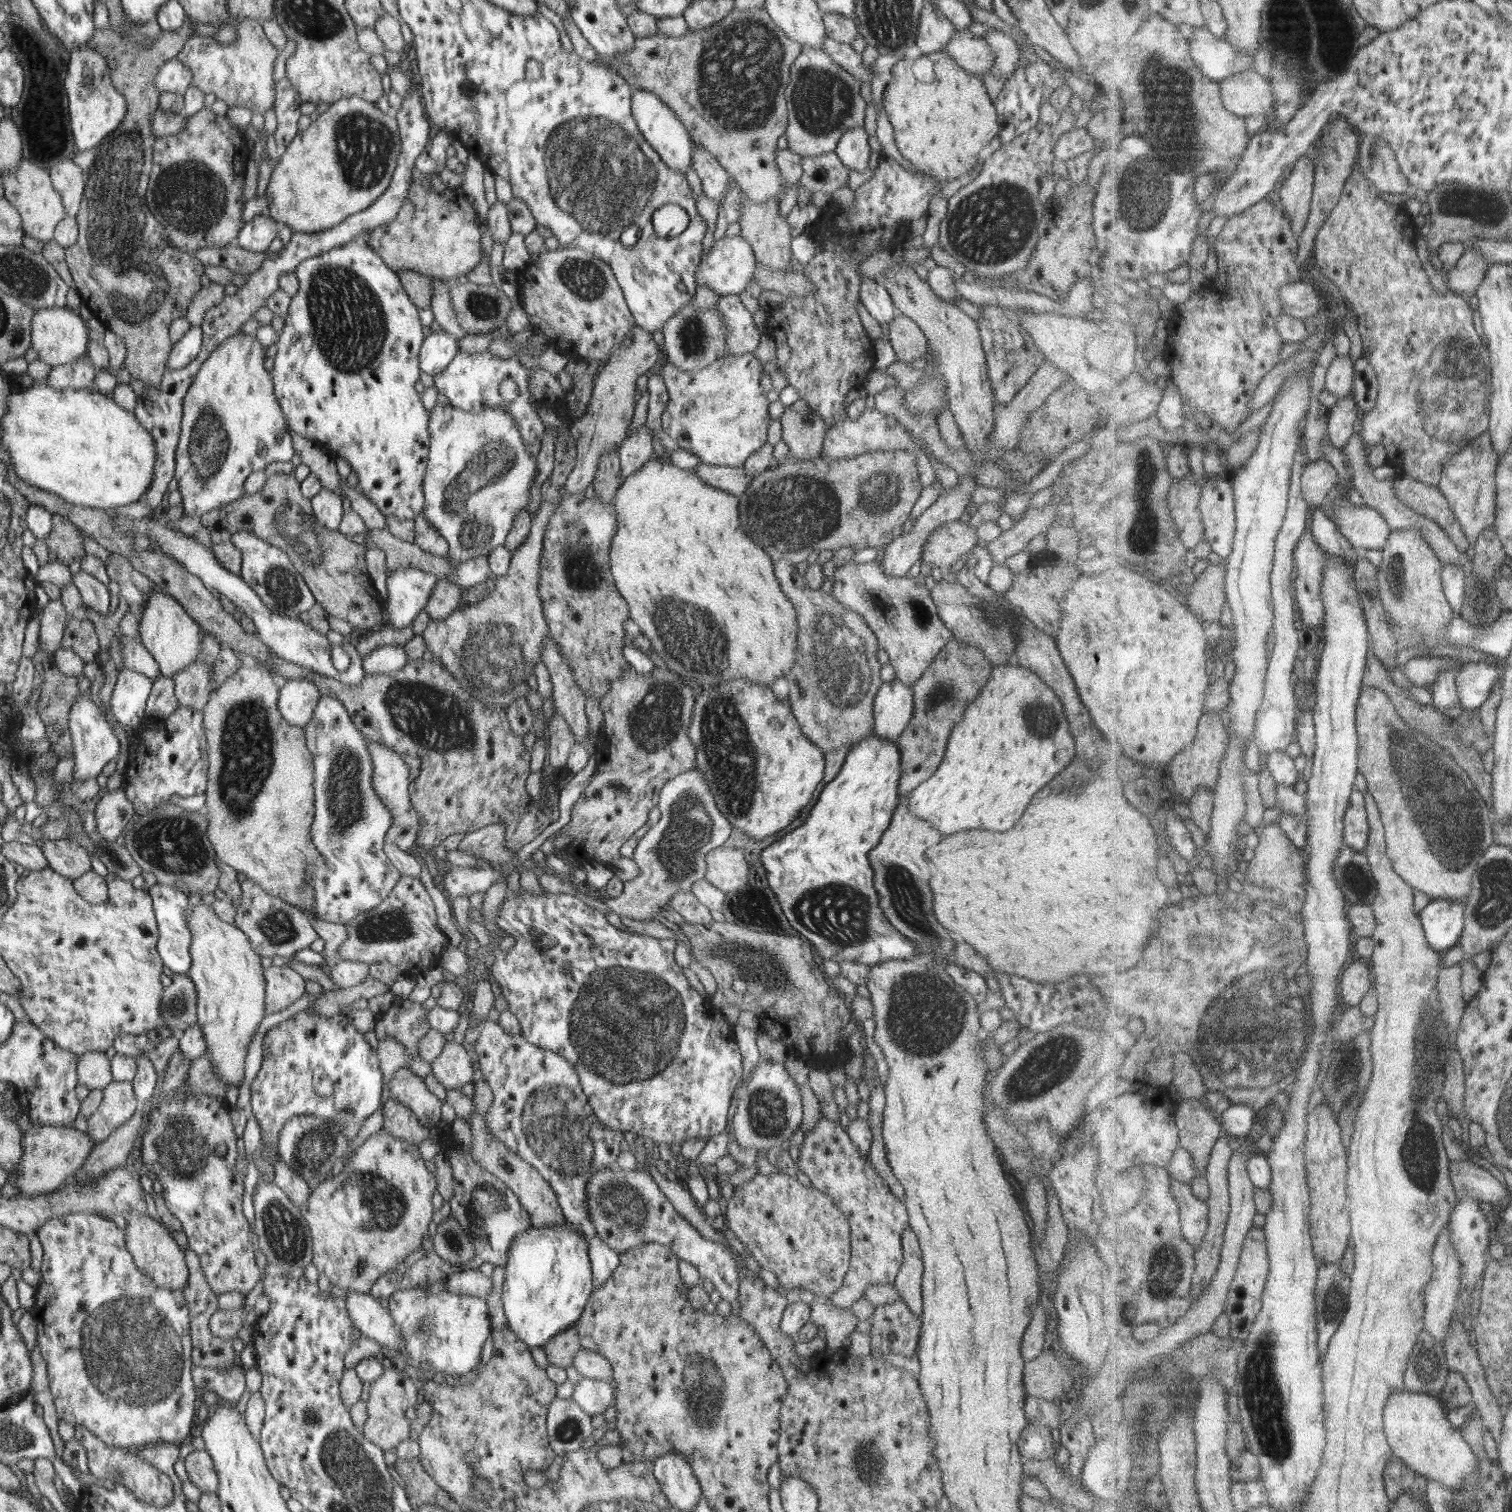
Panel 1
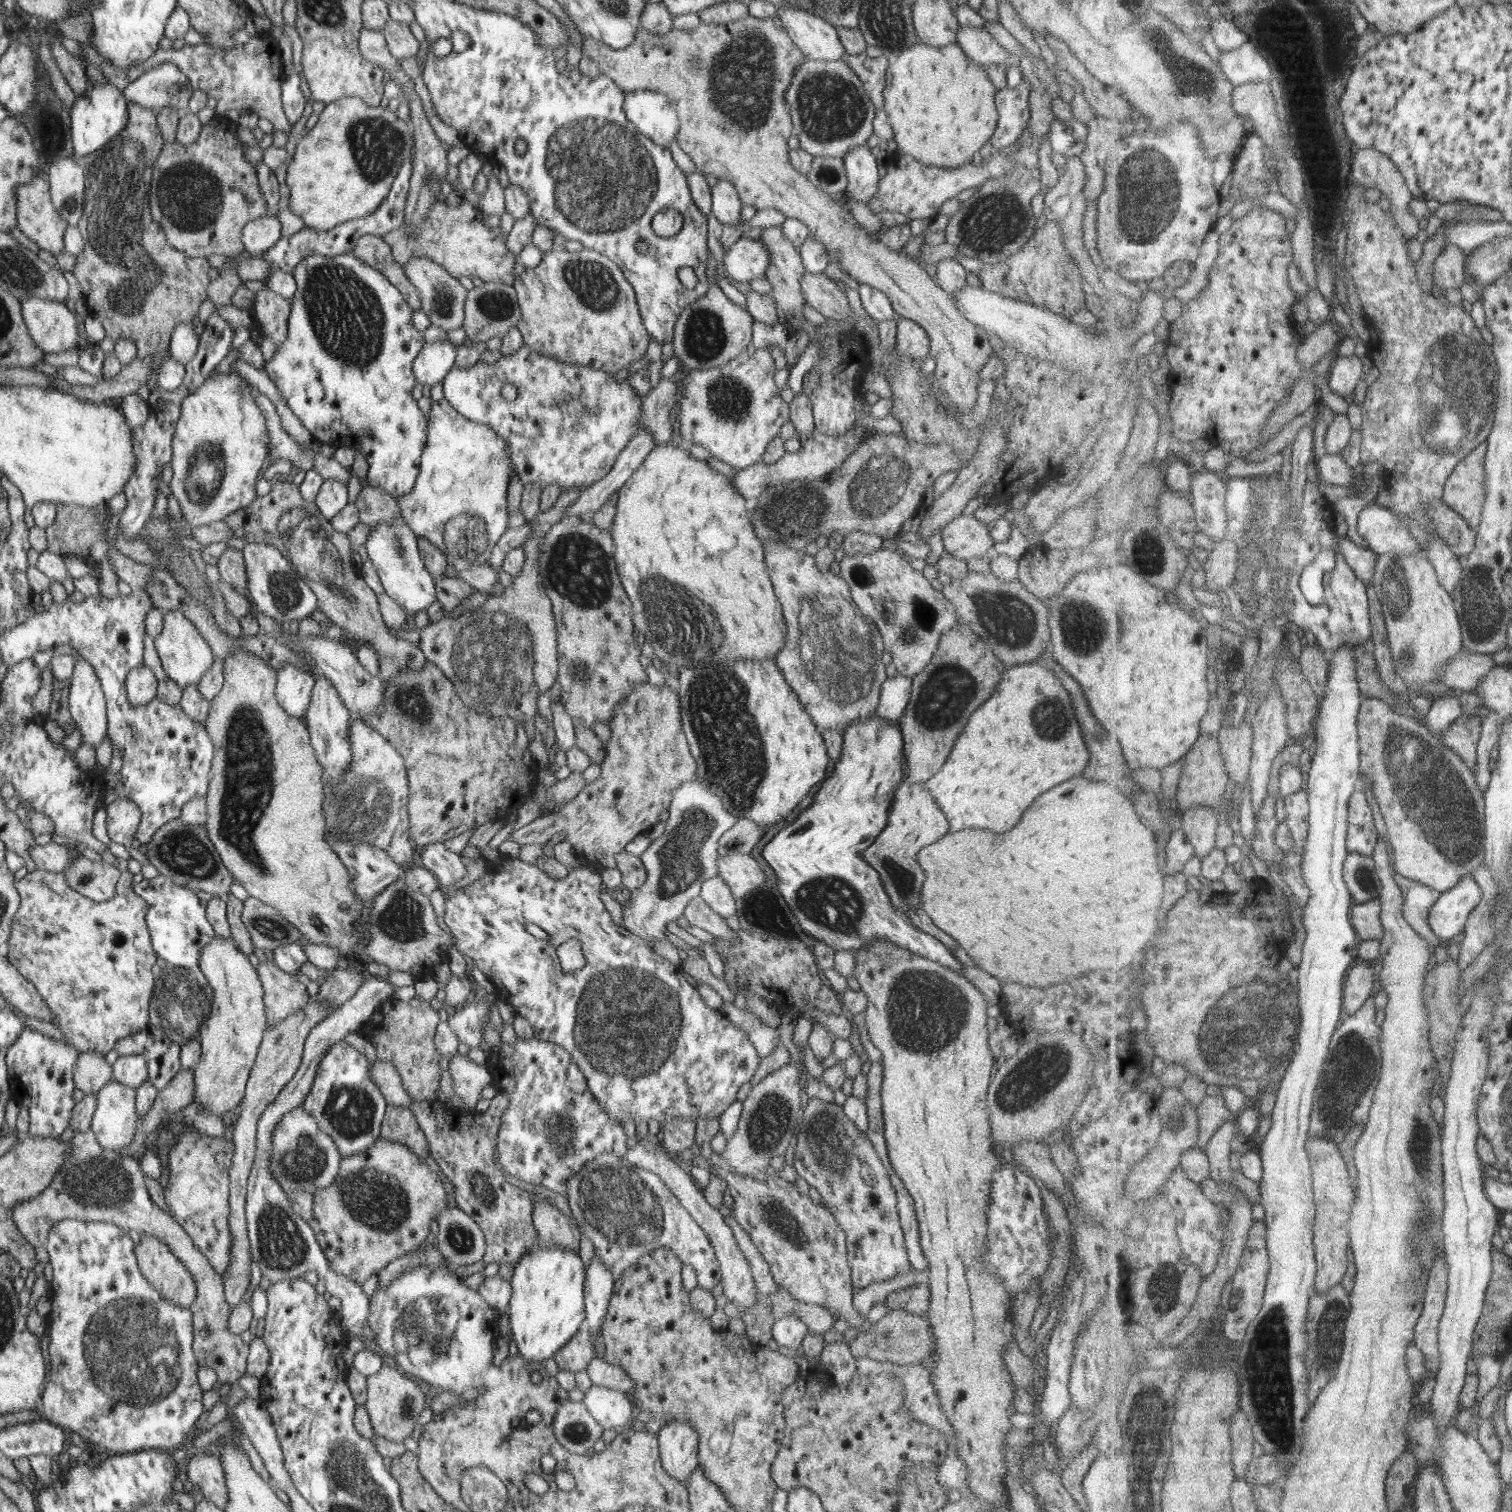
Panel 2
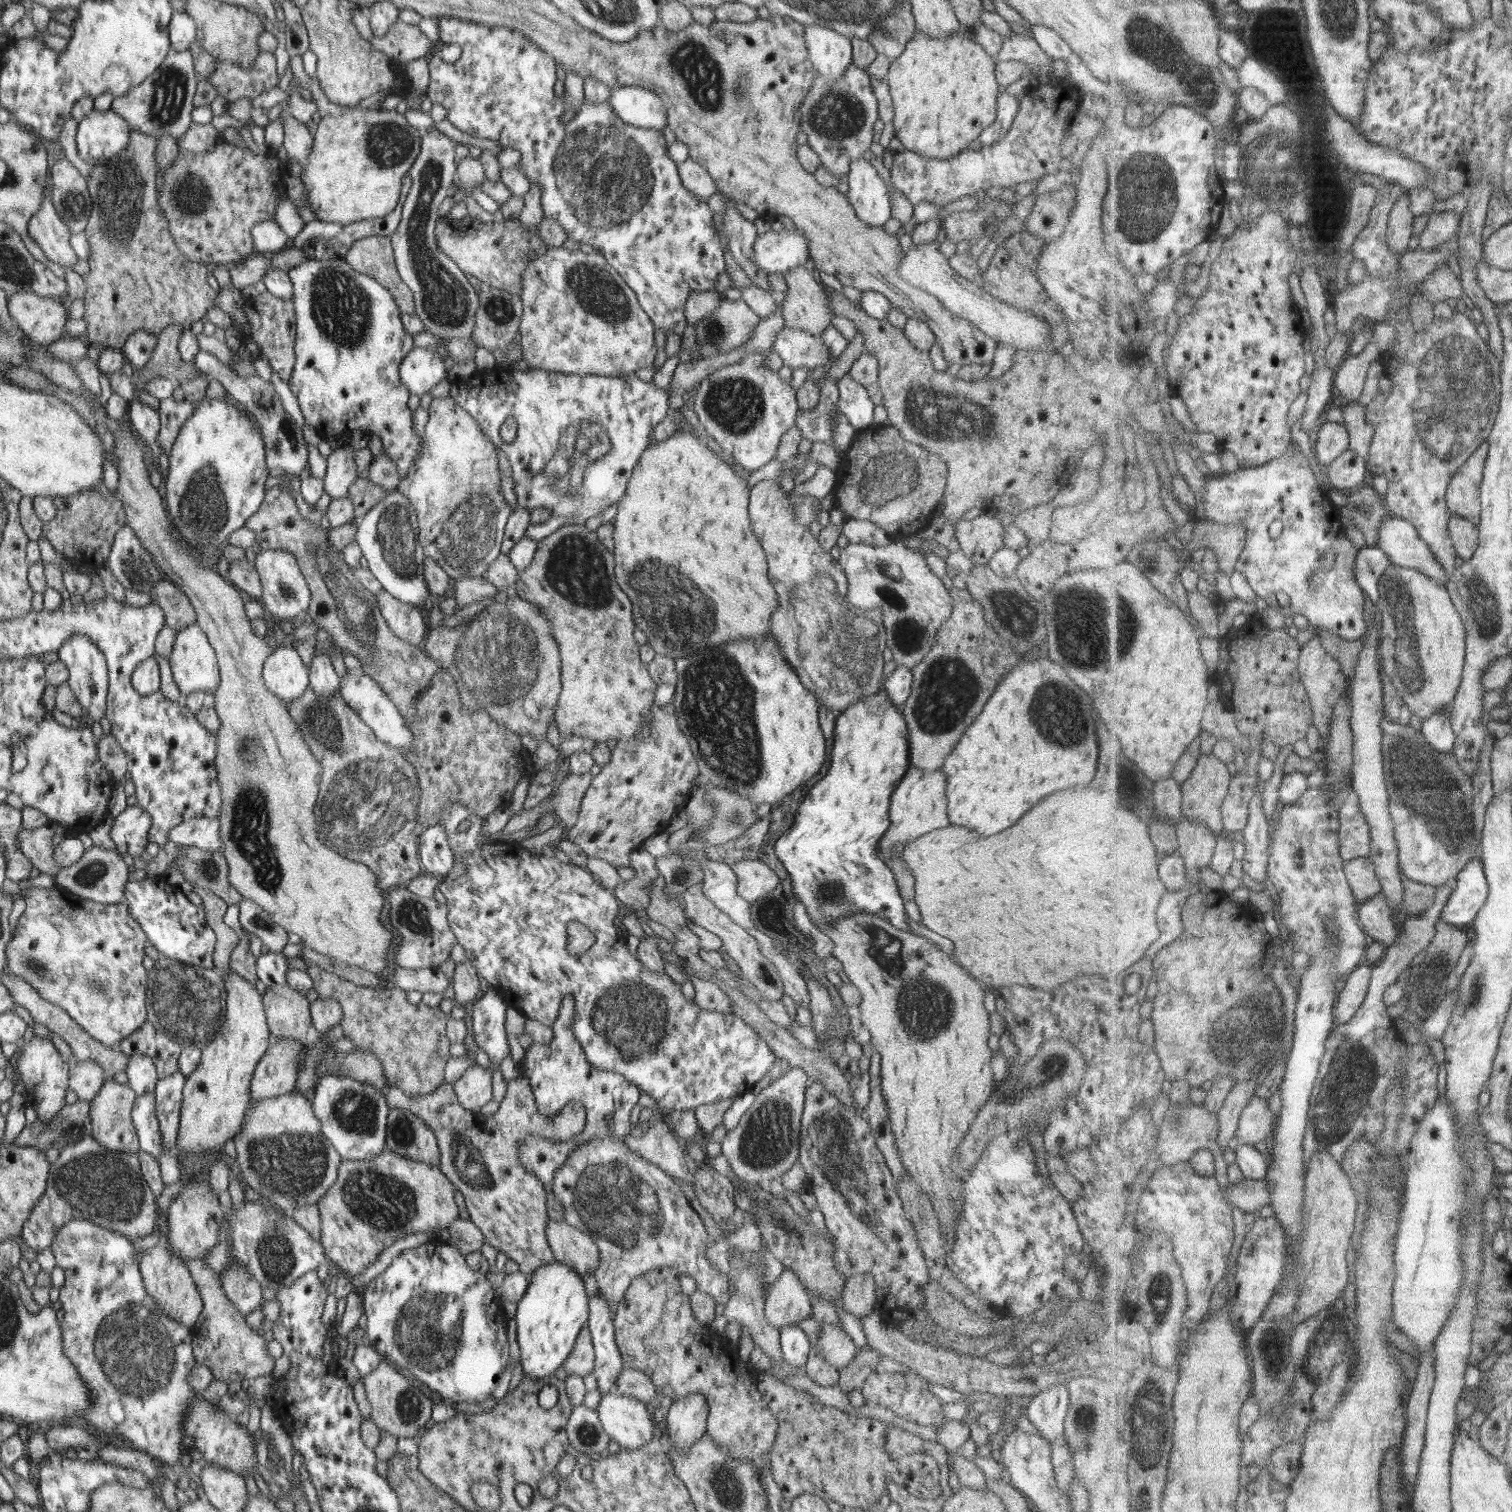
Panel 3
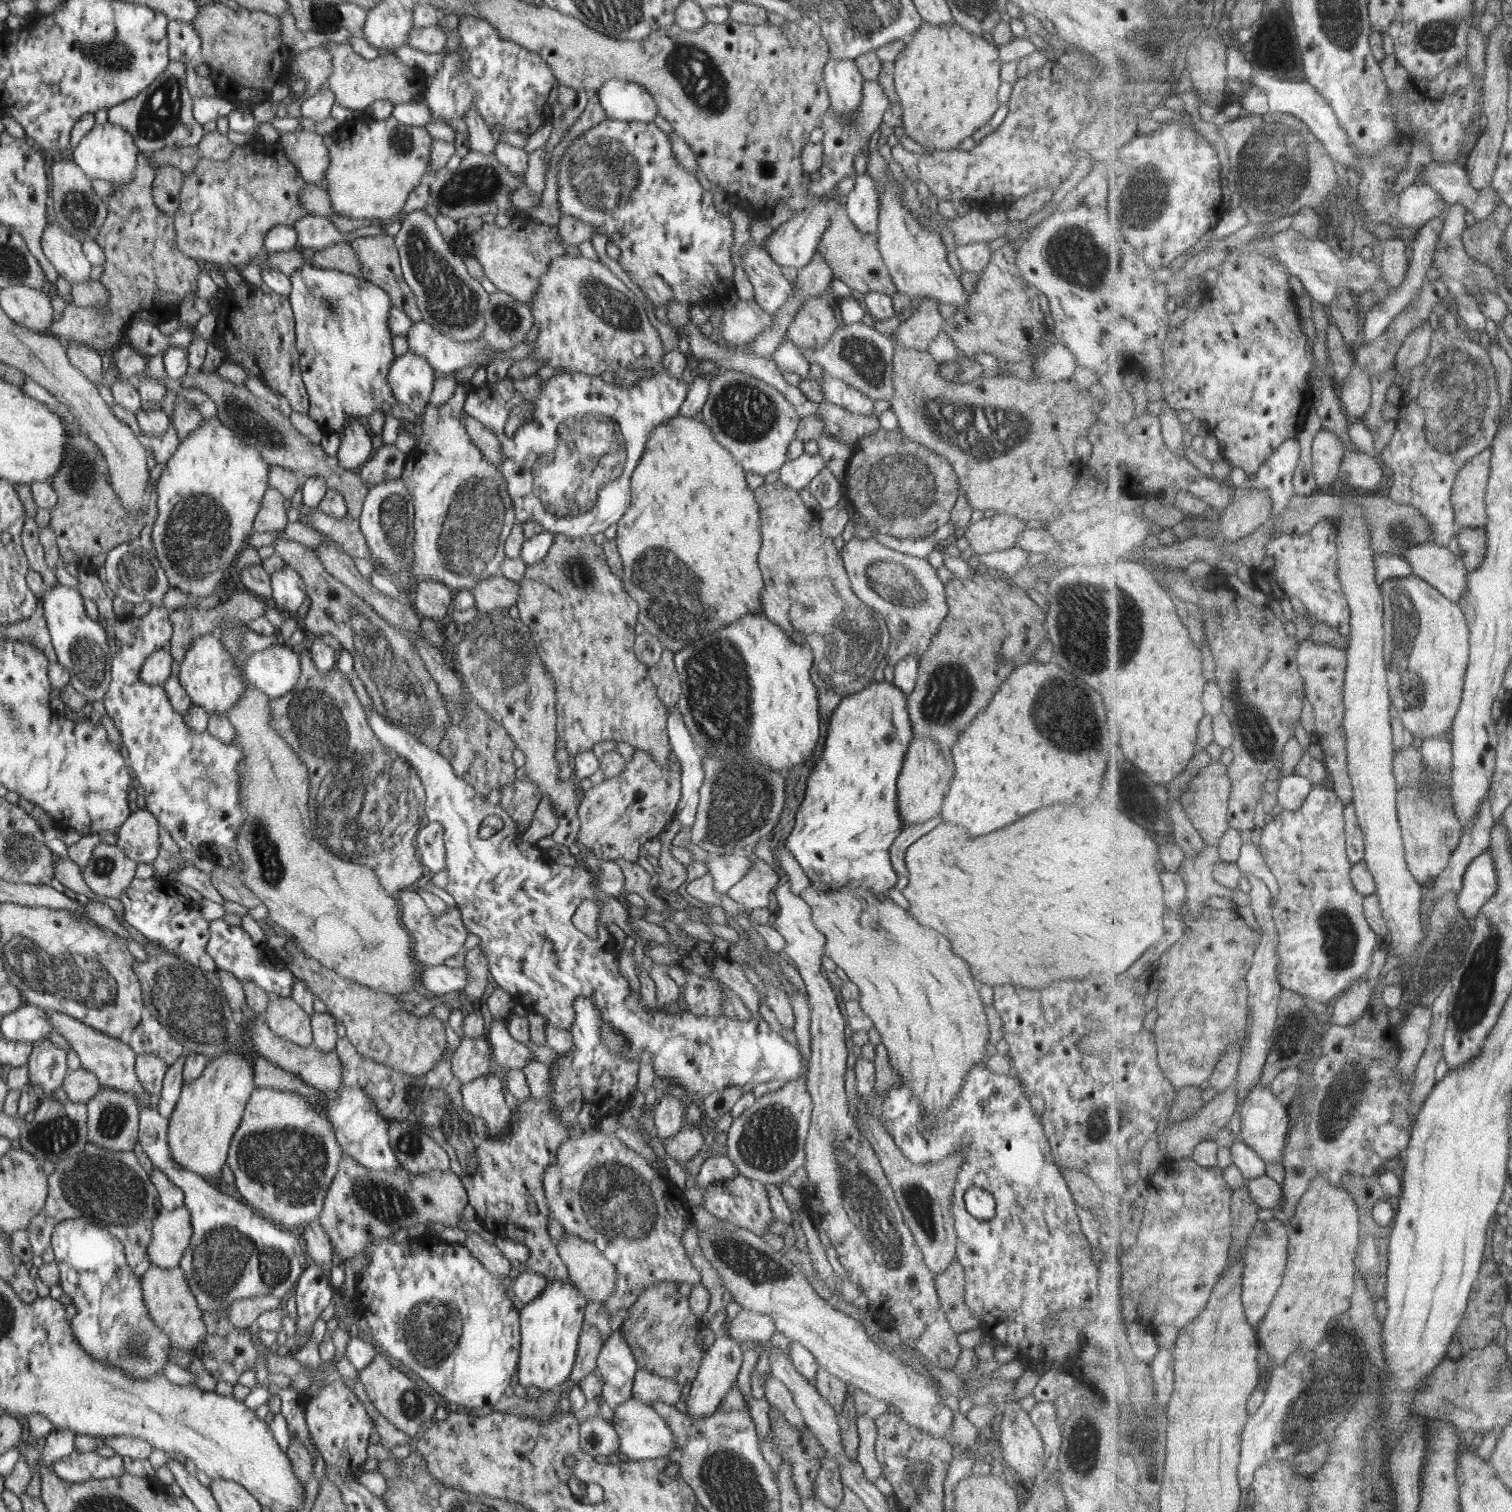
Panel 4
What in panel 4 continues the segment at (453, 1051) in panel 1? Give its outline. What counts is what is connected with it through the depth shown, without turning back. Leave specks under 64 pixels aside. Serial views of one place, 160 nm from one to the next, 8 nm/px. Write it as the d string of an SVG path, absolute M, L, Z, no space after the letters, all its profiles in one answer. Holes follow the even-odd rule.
M485 1074L463 1084L461 1089L464 1109L476 1118L482 1118L490 1135L498 1135L509 1126L511 1110L504 1099L503 1076Z

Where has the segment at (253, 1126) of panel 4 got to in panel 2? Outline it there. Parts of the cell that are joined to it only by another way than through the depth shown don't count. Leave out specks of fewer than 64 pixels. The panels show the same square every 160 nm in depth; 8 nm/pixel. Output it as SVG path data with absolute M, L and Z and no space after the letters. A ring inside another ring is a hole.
M302 1105L297 1107L297 1112L290 1110L281 1116L272 1131L271 1145L271 1173L287 1196L295 1190L314 1195L336 1180L341 1163L340 1152L331 1136L322 1132L315 1117L302 1112Z

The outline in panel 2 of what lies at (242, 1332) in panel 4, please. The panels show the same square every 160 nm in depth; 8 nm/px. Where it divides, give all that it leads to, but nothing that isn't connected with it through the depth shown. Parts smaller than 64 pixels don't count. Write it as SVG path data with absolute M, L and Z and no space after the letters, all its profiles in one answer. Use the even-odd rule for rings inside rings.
M91 1130L77 1133L69 1142L73 1145L72 1155L65 1160L61 1170L57 1172L54 1180L45 1188L44 1192L33 1199L18 1203L13 1209L13 1219L18 1230L26 1241L34 1247L44 1247L49 1239L49 1231L53 1225L61 1220L82 1219L100 1220L118 1224L120 1228L127 1231L135 1230L143 1235L157 1237L187 1265L189 1271L194 1276L197 1285L197 1299L191 1304L191 1311L194 1313L194 1352L197 1353L198 1360L202 1366L207 1366L215 1370L217 1380L220 1384L233 1383L240 1377L247 1374L247 1358L249 1355L249 1344L242 1341L242 1337L230 1332L228 1319L231 1313L231 1305L225 1300L225 1285L222 1276L217 1273L217 1269L210 1264L200 1249L193 1244L189 1234L173 1219L169 1211L162 1210L152 1199L147 1185L146 1171L142 1168L142 1159L135 1160L134 1157L125 1157L111 1148L104 1148L101 1141L97 1140L97 1135Z

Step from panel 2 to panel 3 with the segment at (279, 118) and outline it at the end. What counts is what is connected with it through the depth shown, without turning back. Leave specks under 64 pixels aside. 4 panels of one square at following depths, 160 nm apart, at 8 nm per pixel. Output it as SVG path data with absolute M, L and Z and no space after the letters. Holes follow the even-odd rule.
M261 51L248 69L234 65L232 61L214 58L214 73L206 79L211 82L218 95L232 104L239 98L254 99L278 85L276 58L268 51ZM287 110L280 114L284 119L284 148L287 159L295 160L298 164L307 163L314 141L312 131L305 123L296 120Z

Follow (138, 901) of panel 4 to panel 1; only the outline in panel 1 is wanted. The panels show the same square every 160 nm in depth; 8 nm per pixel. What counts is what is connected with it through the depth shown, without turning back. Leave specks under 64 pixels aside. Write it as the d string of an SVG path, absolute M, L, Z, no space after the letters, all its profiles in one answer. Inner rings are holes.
M155 883L148 890L153 897L153 907L156 909L156 919L160 927L161 938L157 948L165 962L166 968L172 973L187 975L191 968L190 945L192 944L192 933L187 923L189 914L189 893L180 892L177 888Z

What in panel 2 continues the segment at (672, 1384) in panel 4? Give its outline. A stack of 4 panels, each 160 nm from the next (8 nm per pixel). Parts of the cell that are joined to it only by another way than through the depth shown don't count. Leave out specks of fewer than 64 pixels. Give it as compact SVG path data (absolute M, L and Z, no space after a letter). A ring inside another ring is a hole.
M598 1356L590 1361L587 1373L594 1385L616 1389L629 1395L635 1389L635 1382L626 1371Z

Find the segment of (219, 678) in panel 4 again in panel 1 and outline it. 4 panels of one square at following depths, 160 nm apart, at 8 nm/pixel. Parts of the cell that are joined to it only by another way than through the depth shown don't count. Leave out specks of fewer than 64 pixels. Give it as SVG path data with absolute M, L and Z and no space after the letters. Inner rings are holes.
M156 589L144 604L138 627L140 642L152 654L161 673L172 677L198 659L203 646L201 626L189 616L188 610L178 600L160 589Z

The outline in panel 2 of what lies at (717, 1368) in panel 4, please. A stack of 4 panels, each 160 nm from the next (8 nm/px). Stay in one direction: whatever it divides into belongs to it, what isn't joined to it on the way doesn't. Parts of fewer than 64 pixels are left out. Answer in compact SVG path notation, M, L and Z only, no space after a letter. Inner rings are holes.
M676 1419L665 1424L657 1434L660 1462L664 1472L686 1486L692 1472L698 1467L698 1434L692 1423Z

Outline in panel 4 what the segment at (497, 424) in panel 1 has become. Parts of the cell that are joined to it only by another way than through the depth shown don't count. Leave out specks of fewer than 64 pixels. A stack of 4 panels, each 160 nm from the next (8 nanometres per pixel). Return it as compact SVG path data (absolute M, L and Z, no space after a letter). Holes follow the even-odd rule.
M470 382L463 383L463 384L458 384L458 386L455 388L454 394L450 397L450 400L447 400L444 404L440 404L438 406L432 406L428 405L426 407L425 413L423 414L423 421L421 423L422 427L422 436L420 436L420 440L417 440L417 443L415 444L415 447L413 450L407 455L407 459L405 460L405 467L403 468L403 472L401 475L401 480L403 484L406 486L406 489L408 490L409 496L411 497L411 502L412 505L414 506L414 522L412 524L412 531L413 531L413 536L414 536L414 564L411 566L411 582L413 584L416 584L416 586L411 588L412 594L410 596L406 596L404 592L401 592L402 594L402 599L405 601L410 602L412 598L414 597L415 594L415 589L417 588L417 585L420 584L423 580L431 580L432 582L437 582L438 584L443 584L444 586L447 586L452 593L458 593L460 590L466 589L471 589L473 585L476 585L479 583L479 581L486 580L492 576L496 576L500 573L500 566L503 563L503 560L505 559L505 552L503 551L504 549L504 542L508 539L508 536L511 533L512 527L514 527L515 523L515 511L513 510L513 502L509 496L509 493L507 492L507 483L505 482L505 478L501 474L501 472L498 470L497 466L490 460L488 460L487 457L485 457L482 454L482 451L473 443L471 440L470 436L468 436L468 433L466 432L465 429L465 424L463 423L463 418L466 417L465 410L463 409L463 405L466 403L466 401L470 400L472 397L474 397L478 393L478 389L476 386L471 384Z

